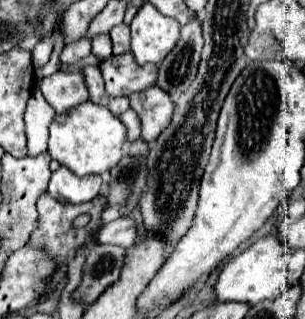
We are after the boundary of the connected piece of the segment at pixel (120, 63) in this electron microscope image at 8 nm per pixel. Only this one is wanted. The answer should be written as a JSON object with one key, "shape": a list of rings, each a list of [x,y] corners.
{"shape":[[[133,53],[111,55],[99,65],[109,95],[131,95],[149,89],[157,79],[157,65],[137,65]]]}

